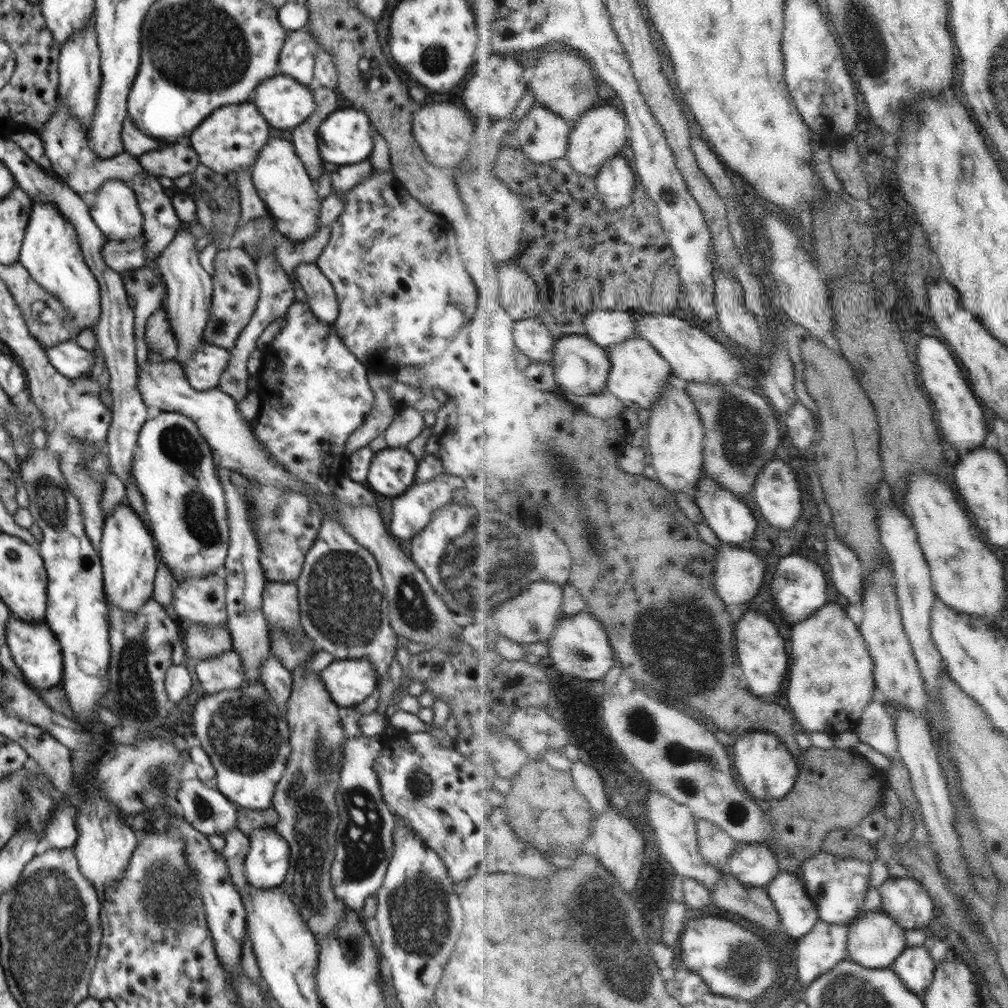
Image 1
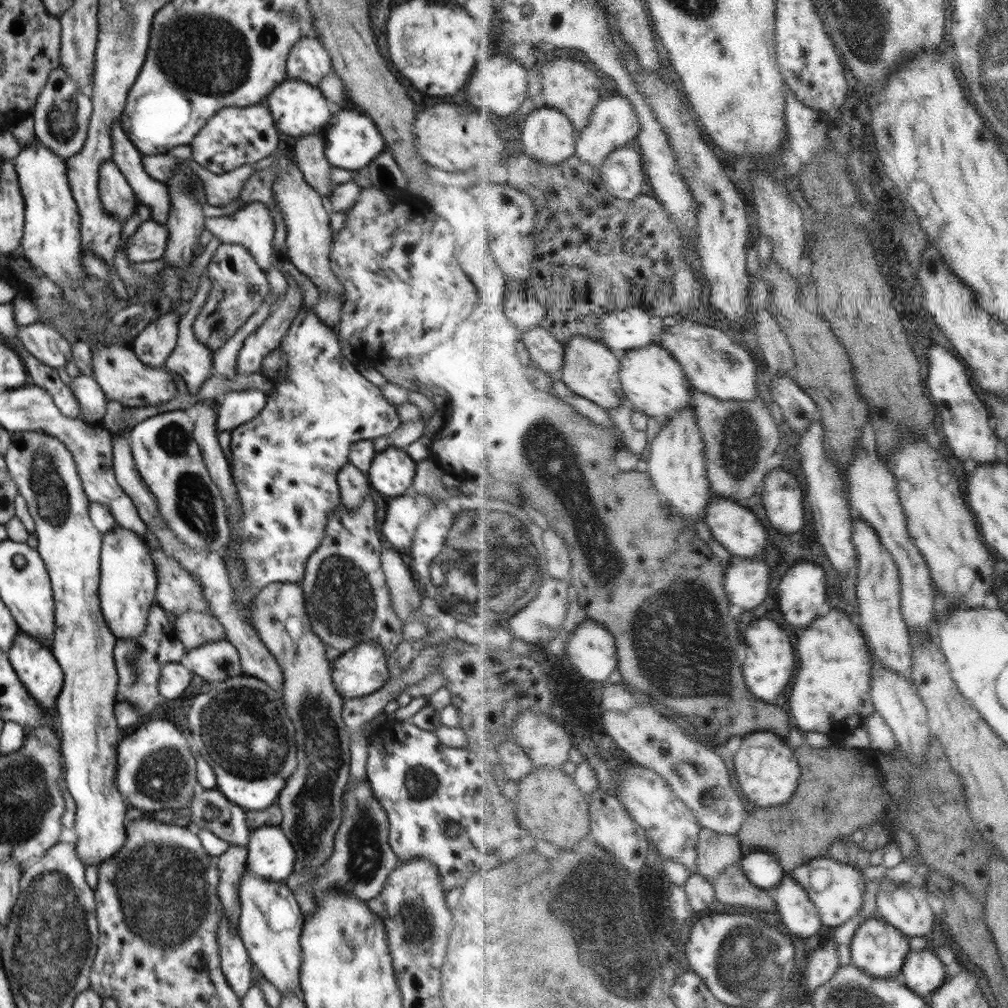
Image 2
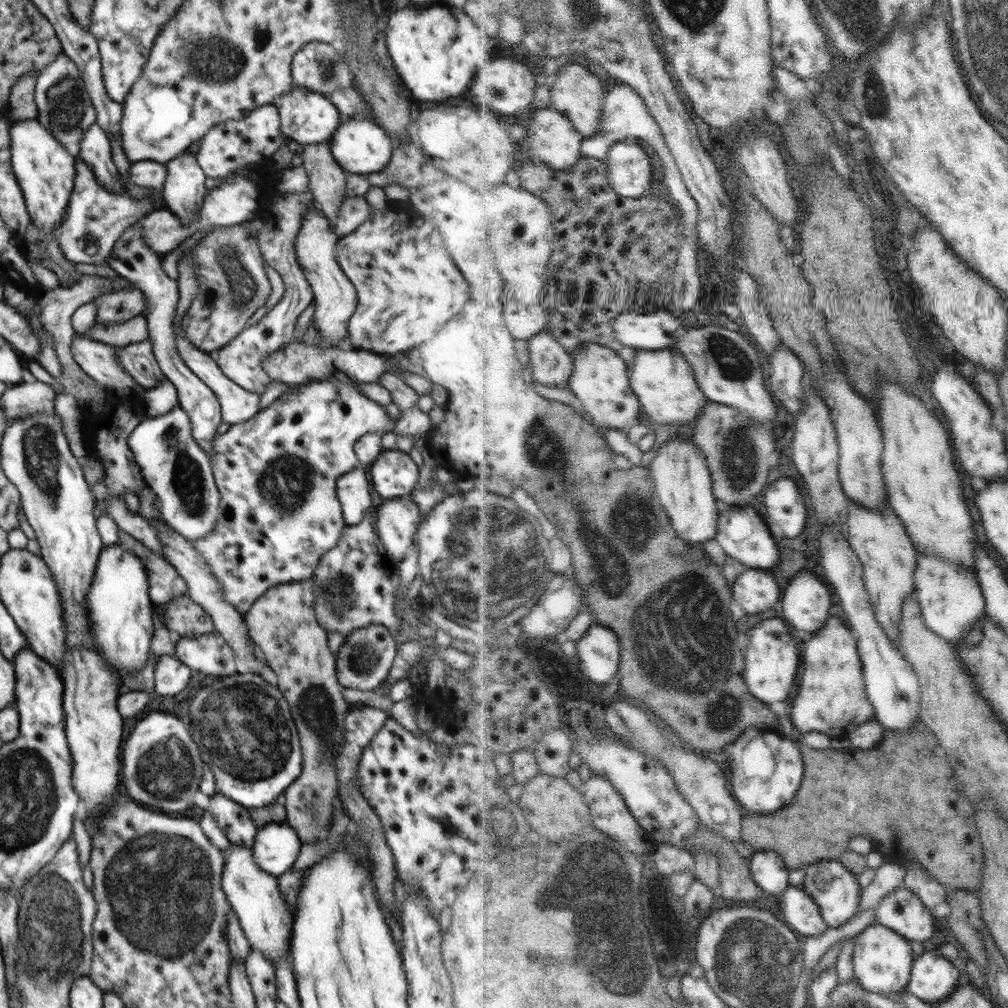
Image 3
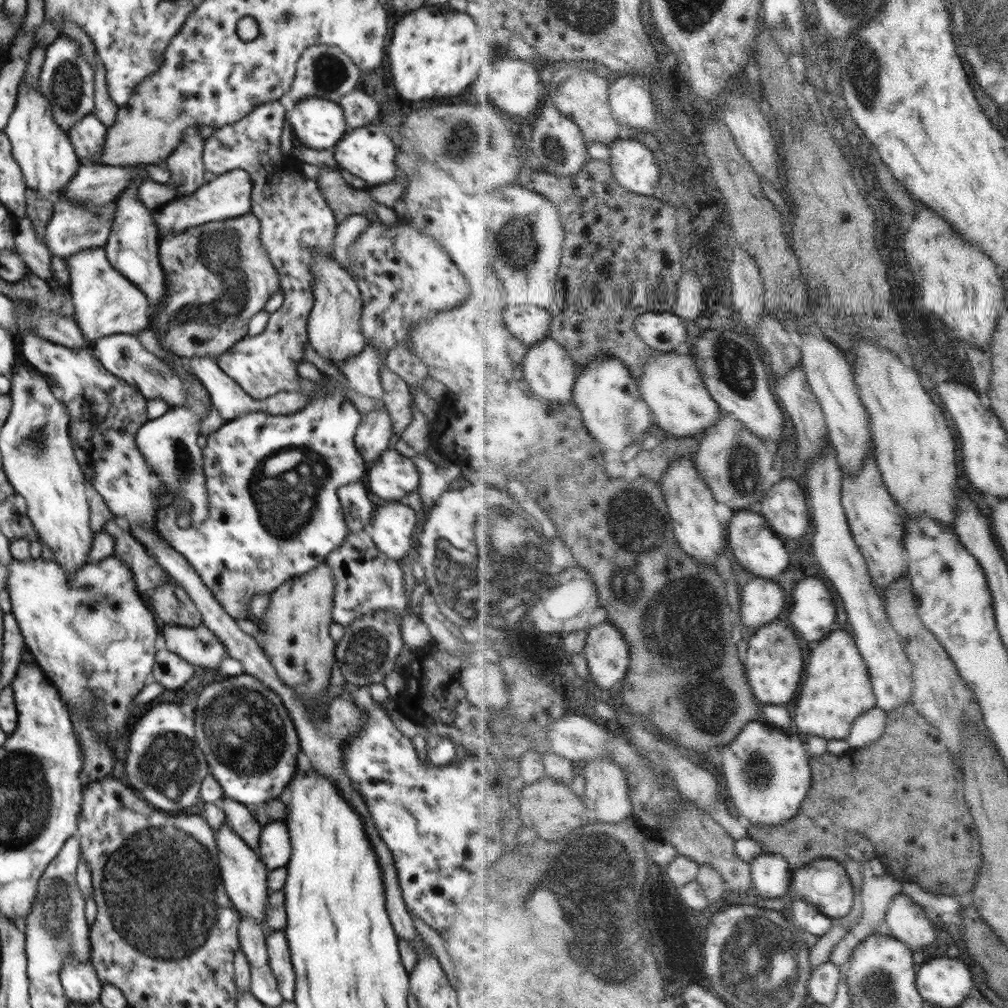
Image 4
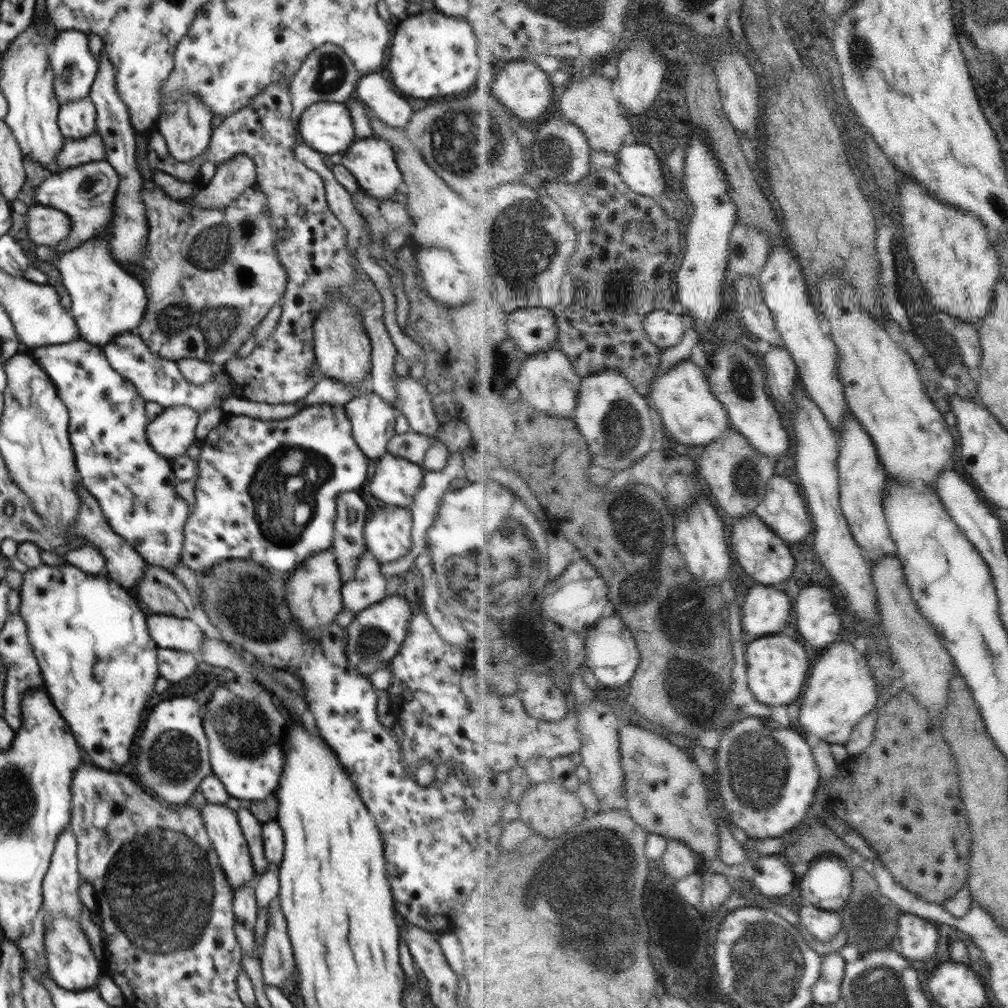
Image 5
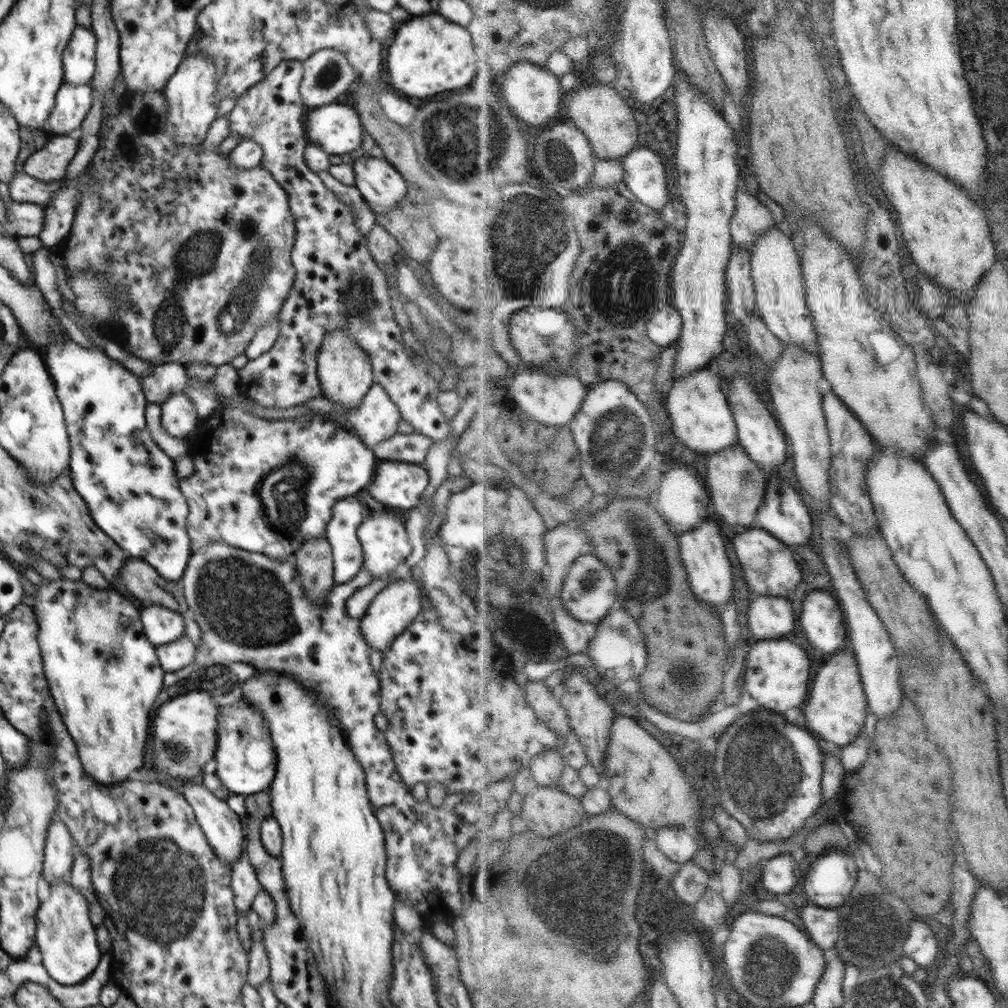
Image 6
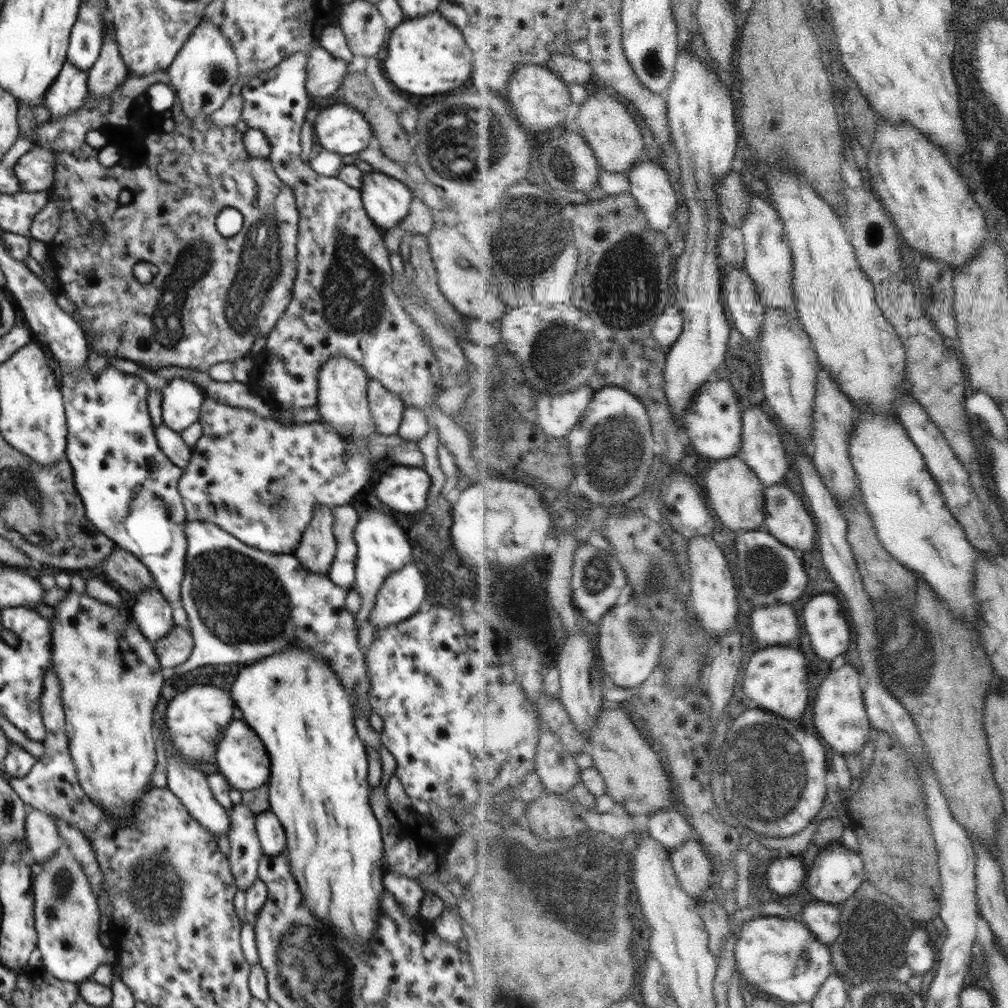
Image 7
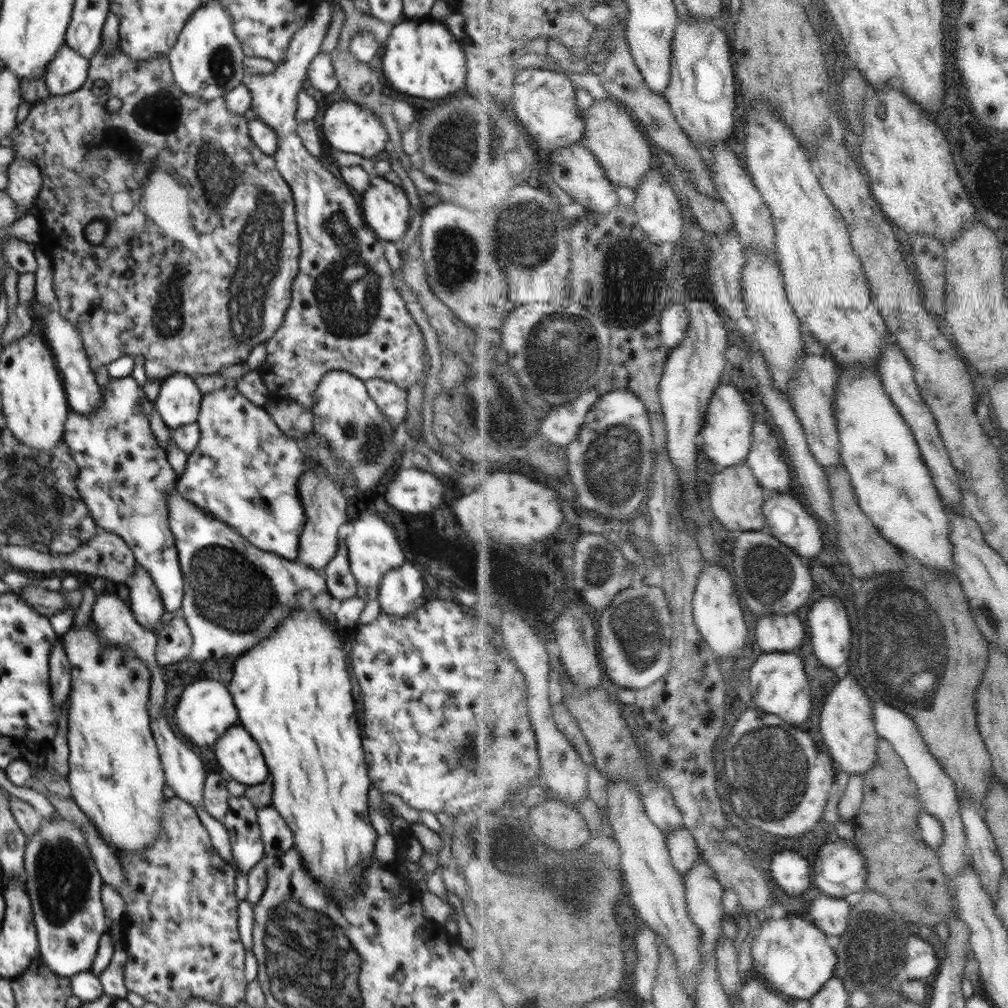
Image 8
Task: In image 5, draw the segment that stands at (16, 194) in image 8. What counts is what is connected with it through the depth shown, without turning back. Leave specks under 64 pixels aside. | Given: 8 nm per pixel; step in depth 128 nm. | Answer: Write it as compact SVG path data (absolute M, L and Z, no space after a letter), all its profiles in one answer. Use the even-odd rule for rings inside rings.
M100 134L88 135L80 139L66 139L58 155L54 157L54 163L50 163L51 174L92 161L106 160L104 140Z

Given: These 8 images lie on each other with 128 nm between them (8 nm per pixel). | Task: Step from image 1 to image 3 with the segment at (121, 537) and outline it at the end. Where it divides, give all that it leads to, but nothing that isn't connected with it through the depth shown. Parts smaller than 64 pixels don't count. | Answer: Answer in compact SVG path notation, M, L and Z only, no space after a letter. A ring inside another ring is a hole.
M117 544L103 546L92 575L92 583L85 595L88 606L88 628L96 638L96 648L106 662L118 672L118 688L121 694L124 678L140 672L150 656L150 642L154 636L152 605L148 597L148 574L142 560Z

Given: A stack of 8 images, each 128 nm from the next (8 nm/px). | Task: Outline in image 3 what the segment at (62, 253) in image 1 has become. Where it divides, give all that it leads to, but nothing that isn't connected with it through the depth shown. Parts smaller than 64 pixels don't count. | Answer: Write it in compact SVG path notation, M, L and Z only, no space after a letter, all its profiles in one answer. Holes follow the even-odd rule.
M38 118L12 122L10 149L12 170L22 189L30 222L39 230L48 227L54 236L58 236L60 221L68 207L76 178L76 157L68 152Z

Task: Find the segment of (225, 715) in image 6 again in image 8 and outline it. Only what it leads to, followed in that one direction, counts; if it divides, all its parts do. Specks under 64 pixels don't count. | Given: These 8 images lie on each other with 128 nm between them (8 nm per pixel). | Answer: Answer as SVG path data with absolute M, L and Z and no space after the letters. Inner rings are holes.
M240 724L218 738L216 760L229 778L248 787L264 782L269 775L258 743Z

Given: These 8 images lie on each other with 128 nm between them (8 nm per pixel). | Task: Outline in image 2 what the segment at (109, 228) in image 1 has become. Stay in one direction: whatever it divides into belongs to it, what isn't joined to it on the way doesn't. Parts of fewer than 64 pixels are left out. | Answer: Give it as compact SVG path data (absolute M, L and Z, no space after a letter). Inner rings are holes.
M111 157L104 159L104 161L100 163L98 190L100 201L102 201L102 205L104 205L104 211L110 213L112 217L118 217L118 219L122 221L122 224L136 211L135 194L132 188L130 188L126 177L120 172L118 165L114 163Z

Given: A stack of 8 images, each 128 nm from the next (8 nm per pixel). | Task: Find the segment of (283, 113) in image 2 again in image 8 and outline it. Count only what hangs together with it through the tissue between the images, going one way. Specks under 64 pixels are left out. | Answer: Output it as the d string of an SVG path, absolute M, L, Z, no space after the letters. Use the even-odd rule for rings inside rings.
M343 98L336 99L334 102L329 103L329 108L323 113L323 116L322 130L327 140L326 142L334 148L342 152L351 152L367 159L389 149L386 127L368 107L349 102Z

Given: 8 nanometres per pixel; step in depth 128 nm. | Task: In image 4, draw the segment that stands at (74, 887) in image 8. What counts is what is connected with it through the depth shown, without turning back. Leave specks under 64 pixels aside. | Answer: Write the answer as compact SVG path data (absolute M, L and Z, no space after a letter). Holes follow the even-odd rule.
M67 960L59 973L65 996L74 1004L98 1002L102 982L90 961Z

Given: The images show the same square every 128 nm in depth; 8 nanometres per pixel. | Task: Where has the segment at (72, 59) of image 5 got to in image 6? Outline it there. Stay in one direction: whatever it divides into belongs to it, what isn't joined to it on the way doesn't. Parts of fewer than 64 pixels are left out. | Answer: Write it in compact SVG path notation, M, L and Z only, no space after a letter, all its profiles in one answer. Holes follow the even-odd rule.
M77 25L62 54L64 81L74 85L90 84L96 72L96 46L94 32L84 25Z

